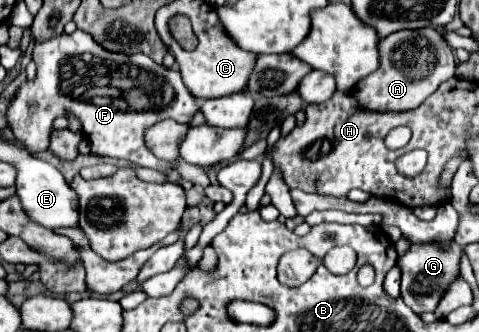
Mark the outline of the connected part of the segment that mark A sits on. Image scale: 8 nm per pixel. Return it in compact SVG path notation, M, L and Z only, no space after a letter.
M434 28L394 32L378 44L378 50L380 50L380 68L354 86L354 96L366 110L374 112L412 110L420 106L430 94L434 94L442 82L452 78L456 70L454 50Z

